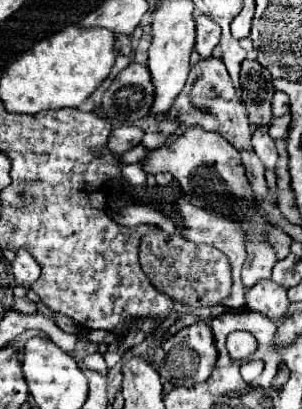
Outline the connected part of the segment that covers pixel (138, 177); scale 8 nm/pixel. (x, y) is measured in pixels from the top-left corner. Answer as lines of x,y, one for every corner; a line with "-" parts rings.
141,163
125,165
122,168
124,180
131,186
145,186
147,175
142,169

